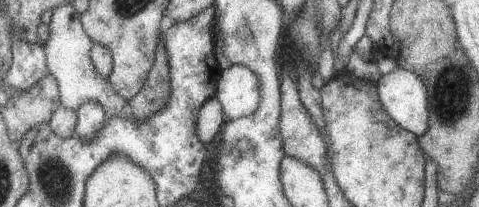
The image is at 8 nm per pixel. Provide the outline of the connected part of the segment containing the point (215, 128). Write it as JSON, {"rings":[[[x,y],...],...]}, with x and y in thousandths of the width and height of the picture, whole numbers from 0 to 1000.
{"rings":[[[447,459],[436,469],[415,522],[407,580],[411,667],[438,710],[451,681],[455,638],[470,594],[470,570],[461,512]]]}

